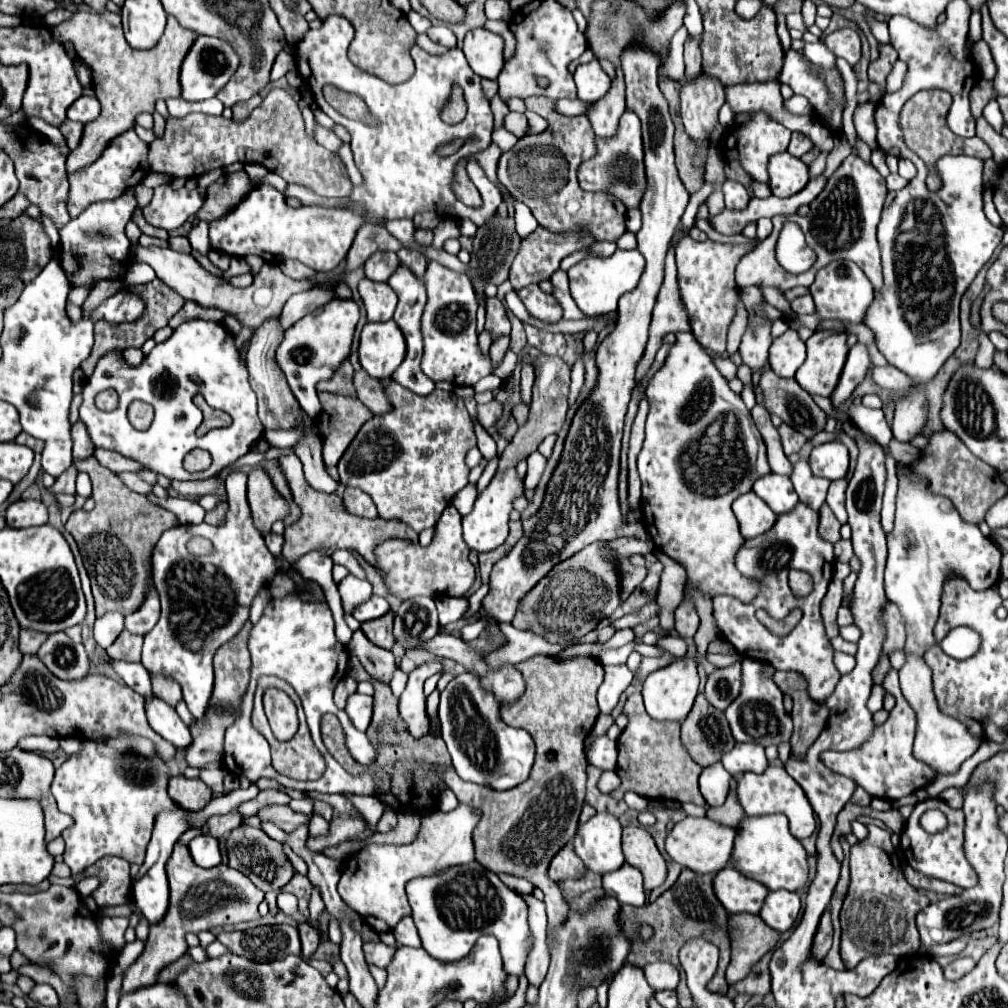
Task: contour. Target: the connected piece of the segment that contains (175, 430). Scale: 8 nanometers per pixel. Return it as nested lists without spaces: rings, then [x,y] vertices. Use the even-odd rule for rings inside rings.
[[[190,320],[178,326],[166,342],[156,344],[140,366],[128,366],[120,350],[102,356],[92,378],[84,386],[80,420],[86,424],[96,448],[114,450],[170,480],[204,480],[216,476],[222,468],[250,452],[252,444],[264,432],[257,414],[256,394],[252,392],[248,378],[248,369],[236,350],[234,336],[220,322]],[[108,388],[118,392],[118,406],[110,412],[96,408],[96,396]],[[196,394],[202,394],[210,406],[226,406],[232,424],[228,428],[210,430],[206,436],[196,436],[196,428],[202,422],[200,416],[194,416],[192,398]],[[132,400],[142,400],[154,406],[154,420],[146,432],[136,430],[128,422],[126,410]],[[194,448],[208,450],[212,454],[212,466],[204,472],[190,474],[182,468],[182,462]]]

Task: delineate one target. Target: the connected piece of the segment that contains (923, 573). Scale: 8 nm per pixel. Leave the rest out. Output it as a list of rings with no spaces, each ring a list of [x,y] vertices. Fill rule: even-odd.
[[[900,476],[898,496],[896,496],[896,522],[894,530],[888,534],[888,562],[884,572],[884,588],[888,600],[900,606],[900,612],[906,618],[906,630],[908,630],[906,650],[914,654],[924,654],[930,646],[936,644],[934,624],[938,622],[944,574],[950,572],[964,574],[966,570],[964,578],[968,578],[972,589],[986,590],[992,588],[1000,578],[1000,558],[1002,552],[996,548],[996,544],[990,538],[986,538],[976,524],[964,522],[948,498],[930,494],[926,482],[920,482],[916,476]]]

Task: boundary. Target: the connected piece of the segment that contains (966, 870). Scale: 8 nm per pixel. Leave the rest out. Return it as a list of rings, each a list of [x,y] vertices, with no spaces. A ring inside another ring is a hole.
[[[928,798],[924,802],[918,802],[910,814],[910,818],[906,820],[904,824],[904,830],[900,834],[900,848],[908,860],[908,864],[922,872],[924,876],[930,876],[930,878],[940,878],[940,880],[946,880],[946,882],[952,882],[960,888],[972,888],[978,884],[978,874],[976,870],[970,866],[970,862],[966,860],[966,854],[964,854],[964,812],[962,810],[954,810],[950,808],[944,800],[940,798]],[[930,808],[938,808],[946,814],[948,818],[948,828],[940,834],[926,834],[918,820],[922,816],[924,810],[930,810]]]

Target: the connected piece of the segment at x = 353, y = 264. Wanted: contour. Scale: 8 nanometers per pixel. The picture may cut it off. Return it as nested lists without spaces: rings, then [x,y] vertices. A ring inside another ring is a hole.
[[[366,222],[356,232],[356,238],[346,256],[348,270],[362,266],[366,262],[366,258],[372,256],[374,252],[384,252],[384,250],[398,252],[400,248],[402,248],[402,242],[398,238],[394,238],[386,228]]]

